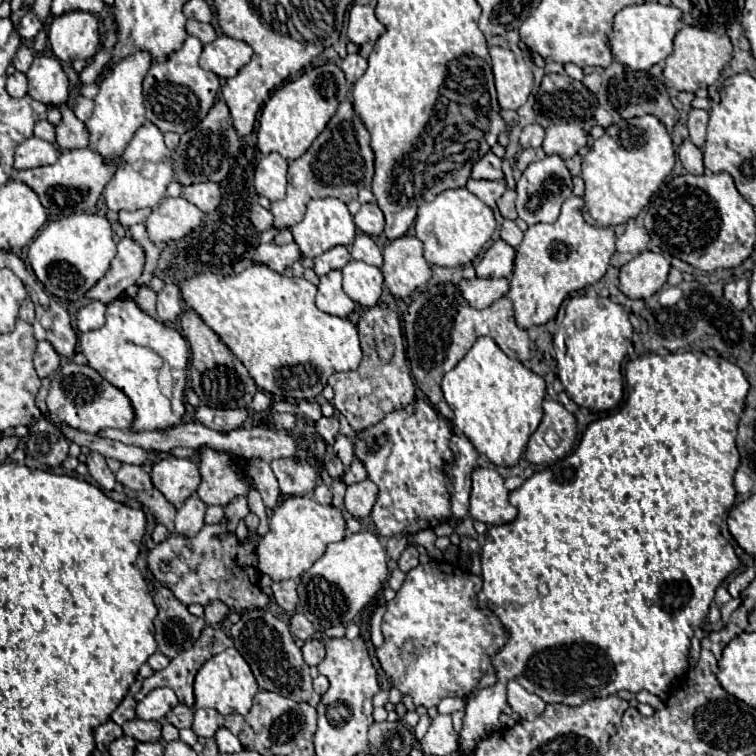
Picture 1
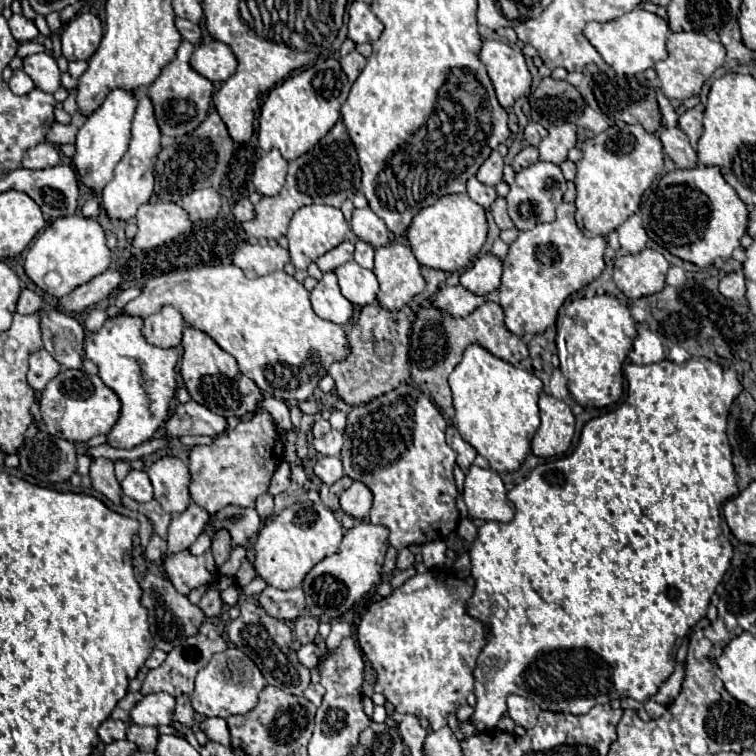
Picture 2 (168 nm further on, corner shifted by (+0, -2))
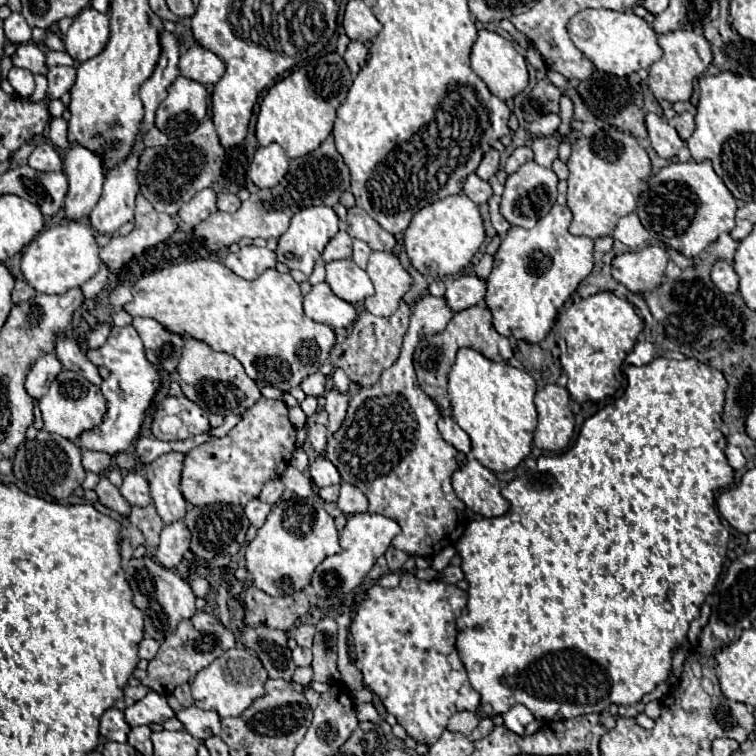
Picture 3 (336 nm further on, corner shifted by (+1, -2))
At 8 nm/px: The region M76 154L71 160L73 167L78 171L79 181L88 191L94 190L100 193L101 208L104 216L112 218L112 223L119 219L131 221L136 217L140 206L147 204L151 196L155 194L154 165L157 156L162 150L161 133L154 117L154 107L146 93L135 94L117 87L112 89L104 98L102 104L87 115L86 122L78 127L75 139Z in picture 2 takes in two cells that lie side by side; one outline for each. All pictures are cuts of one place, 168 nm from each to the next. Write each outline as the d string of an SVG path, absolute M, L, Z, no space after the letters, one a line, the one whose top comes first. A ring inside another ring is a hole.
M117 87L104 98L102 104L87 115L86 122L78 127L75 145L76 154L71 160L78 171L79 181L88 191L99 192L114 176L115 166L122 160L129 147L134 114L138 106L138 94Z
M142 93L138 96L138 106L132 122L128 150L115 166L113 178L106 183L99 195L104 216L108 214L108 218L113 220L112 223L116 223L119 219L134 220L138 208L147 204L151 196L155 194L154 165L162 148L160 129L154 117L154 107L148 95Z

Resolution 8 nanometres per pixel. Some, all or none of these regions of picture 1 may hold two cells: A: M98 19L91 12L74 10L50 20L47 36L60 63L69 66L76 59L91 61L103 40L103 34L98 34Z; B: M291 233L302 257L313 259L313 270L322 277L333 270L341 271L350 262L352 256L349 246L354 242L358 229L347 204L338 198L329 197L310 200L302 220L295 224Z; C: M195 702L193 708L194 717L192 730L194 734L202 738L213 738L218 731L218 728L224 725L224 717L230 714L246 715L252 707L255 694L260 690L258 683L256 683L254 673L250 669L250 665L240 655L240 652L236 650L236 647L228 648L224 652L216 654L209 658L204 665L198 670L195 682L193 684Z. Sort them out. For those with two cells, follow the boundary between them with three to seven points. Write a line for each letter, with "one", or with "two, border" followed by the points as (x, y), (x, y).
A: one
B: two, border (348, 247), (342, 244), (334, 245), (312, 258)
C: two, border (195, 709), (210, 707), (225, 716)

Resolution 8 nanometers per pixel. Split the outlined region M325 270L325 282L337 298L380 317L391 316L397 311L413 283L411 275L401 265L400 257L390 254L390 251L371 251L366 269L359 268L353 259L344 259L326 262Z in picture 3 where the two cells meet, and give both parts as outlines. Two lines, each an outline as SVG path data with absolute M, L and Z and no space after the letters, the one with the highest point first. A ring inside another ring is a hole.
M371 251L365 269L374 286L374 293L365 298L361 308L370 314L386 317L397 311L413 279L401 265L400 257L390 251Z
M353 259L332 260L325 264L325 282L337 298L361 307L365 298L374 293L374 286L365 269L359 268Z

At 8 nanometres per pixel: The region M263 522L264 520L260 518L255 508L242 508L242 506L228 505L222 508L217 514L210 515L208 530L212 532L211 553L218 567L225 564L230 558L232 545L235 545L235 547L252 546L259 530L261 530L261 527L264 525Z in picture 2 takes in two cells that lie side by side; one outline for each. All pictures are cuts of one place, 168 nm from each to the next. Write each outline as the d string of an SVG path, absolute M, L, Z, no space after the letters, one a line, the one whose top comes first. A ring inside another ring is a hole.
M228 505L217 514L210 515L208 530L215 532L226 527L230 531L231 545L249 547L264 525L255 508Z
M226 527L219 528L212 532L212 547L211 553L218 567L225 564L231 555L231 536L230 531Z

